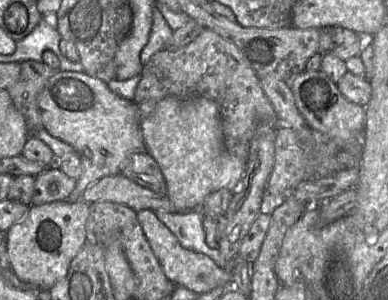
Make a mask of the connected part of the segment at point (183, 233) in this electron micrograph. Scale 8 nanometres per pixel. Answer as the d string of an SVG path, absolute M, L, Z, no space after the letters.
M201 208L176 213L157 210L155 214L185 249L202 253L211 258L217 266L231 271L234 260L227 261L218 249L211 248L206 243L203 229L204 213Z

